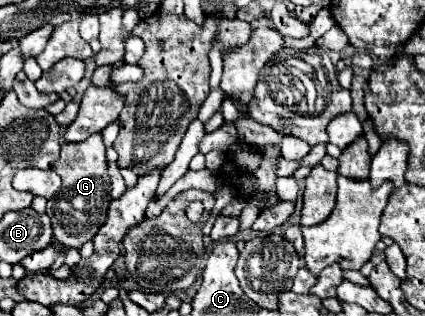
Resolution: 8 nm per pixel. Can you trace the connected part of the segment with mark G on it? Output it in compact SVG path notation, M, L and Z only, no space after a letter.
M96 132L86 142L70 144L64 142L58 160L52 164L52 170L62 178L60 194L48 200L46 214L52 220L54 238L68 248L80 248L88 240L92 240L98 228L106 222L110 196L110 178L108 178L108 162L106 162L106 146L102 134Z

